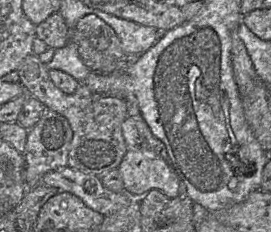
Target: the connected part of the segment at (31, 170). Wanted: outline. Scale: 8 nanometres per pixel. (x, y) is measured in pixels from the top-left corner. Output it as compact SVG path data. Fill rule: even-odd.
M46 107L39 121L28 130L25 159L25 183L33 188L44 174L67 166L73 131L68 120Z

